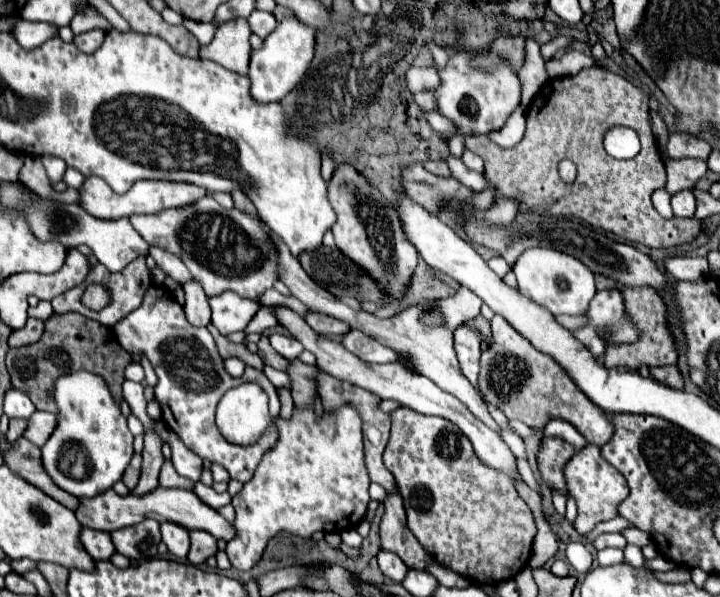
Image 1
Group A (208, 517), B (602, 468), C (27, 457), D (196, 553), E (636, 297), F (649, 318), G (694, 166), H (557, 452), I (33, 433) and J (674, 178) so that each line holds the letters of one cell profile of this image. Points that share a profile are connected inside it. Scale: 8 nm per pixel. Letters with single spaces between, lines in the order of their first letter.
A
B
C
D
E F
G J
H
I

